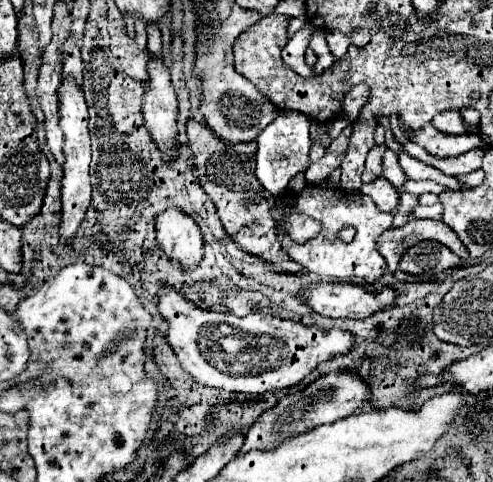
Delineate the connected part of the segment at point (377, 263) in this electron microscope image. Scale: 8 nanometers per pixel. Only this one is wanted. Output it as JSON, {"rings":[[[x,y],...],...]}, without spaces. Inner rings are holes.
{"rings":[[[307,185],[301,193],[297,193],[297,195],[287,193],[287,197],[295,203],[295,207],[299,211],[303,211],[305,215],[313,217],[315,221],[319,221],[323,225],[323,231],[319,233],[319,237],[311,239],[305,245],[299,245],[299,243],[291,241],[289,235],[285,235],[281,231],[281,221],[277,221],[281,245],[293,261],[297,261],[299,265],[303,265],[307,271],[311,271],[315,275],[333,277],[339,281],[351,279],[351,277],[361,277],[367,283],[375,283],[379,277],[385,275],[387,263],[381,257],[381,253],[377,251],[377,239],[383,231],[393,225],[393,213],[379,211],[377,205],[373,203],[373,199],[369,195],[359,193],[359,191],[347,193],[341,189],[333,191],[333,189],[325,189],[325,187],[317,187],[317,185]],[[341,227],[353,227],[357,231],[355,239],[351,243],[343,243],[339,239]]]}

